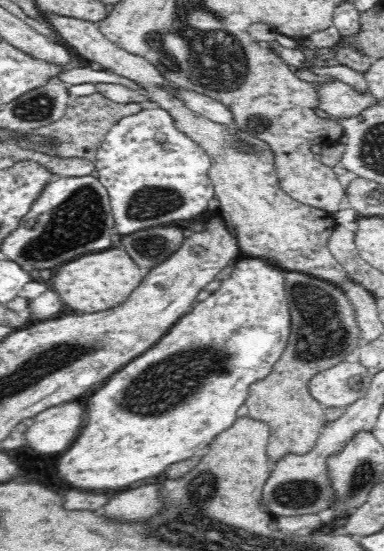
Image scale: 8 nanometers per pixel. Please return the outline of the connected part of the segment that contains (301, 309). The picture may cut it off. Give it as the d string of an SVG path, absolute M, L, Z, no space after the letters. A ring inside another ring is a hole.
M286 271L285 283L292 319L288 347L272 373L250 387L243 403L251 418L266 422L269 427L267 455L270 463L289 453L308 453L316 445L327 419L324 407L310 394L309 382L320 371L344 361L362 340L354 307L338 286L292 271Z

